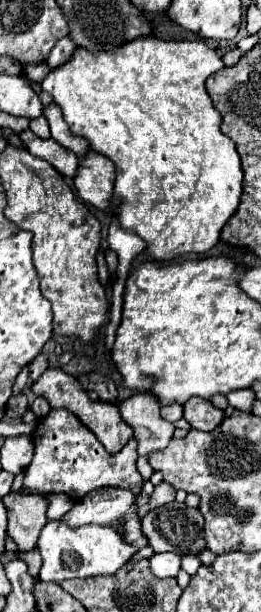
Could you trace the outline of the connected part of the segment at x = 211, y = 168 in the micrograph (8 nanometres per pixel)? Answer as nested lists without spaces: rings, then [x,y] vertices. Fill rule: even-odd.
[[[142,35],[142,39],[132,39],[130,43],[124,43],[122,47],[118,47],[116,51],[98,51],[98,53],[90,53],[84,47],[76,47],[74,55],[62,65],[62,67],[54,67],[50,69],[48,77],[40,83],[42,91],[50,93],[54,97],[54,103],[62,109],[64,121],[70,125],[70,129],[76,135],[82,135],[90,141],[90,147],[106,157],[110,157],[116,165],[116,197],[122,201],[120,207],[116,209],[116,219],[120,221],[120,225],[124,229],[134,231],[136,235],[140,235],[146,243],[148,249],[146,253],[150,257],[154,257],[156,261],[170,261],[174,257],[180,255],[188,255],[188,253],[208,253],[220,239],[220,229],[224,227],[224,223],[234,215],[238,203],[240,203],[240,195],[242,195],[242,167],[240,167],[240,157],[236,153],[236,145],[234,141],[230,141],[222,131],[220,131],[220,123],[222,117],[220,113],[214,109],[212,99],[206,93],[204,81],[220,71],[222,59],[216,55],[214,49],[210,49],[206,43],[202,41],[164,41],[158,39],[154,35]]]

